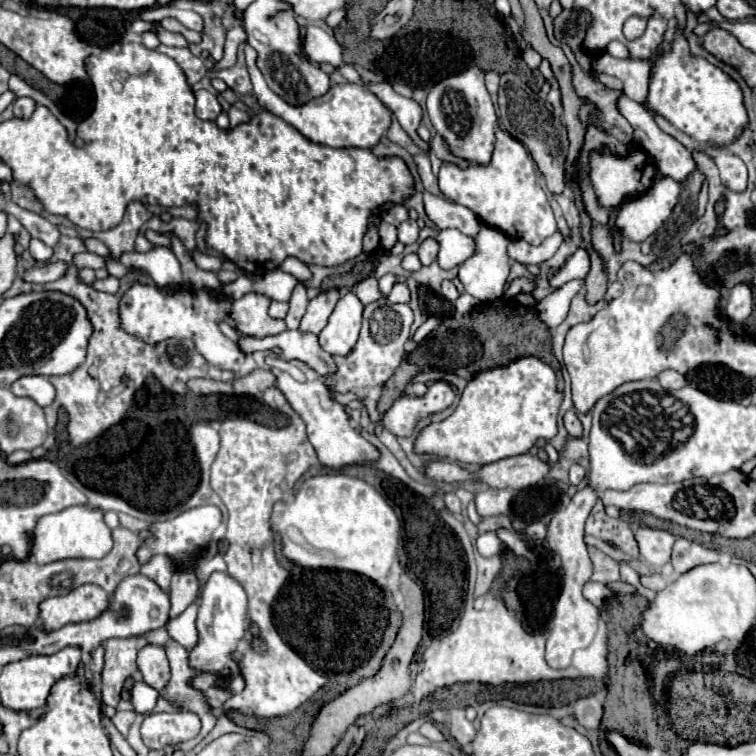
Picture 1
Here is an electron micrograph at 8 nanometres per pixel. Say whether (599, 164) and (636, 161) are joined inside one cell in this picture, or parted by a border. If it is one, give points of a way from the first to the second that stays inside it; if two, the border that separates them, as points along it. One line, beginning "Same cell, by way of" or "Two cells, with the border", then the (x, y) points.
Same cell, by way of (629, 161)

